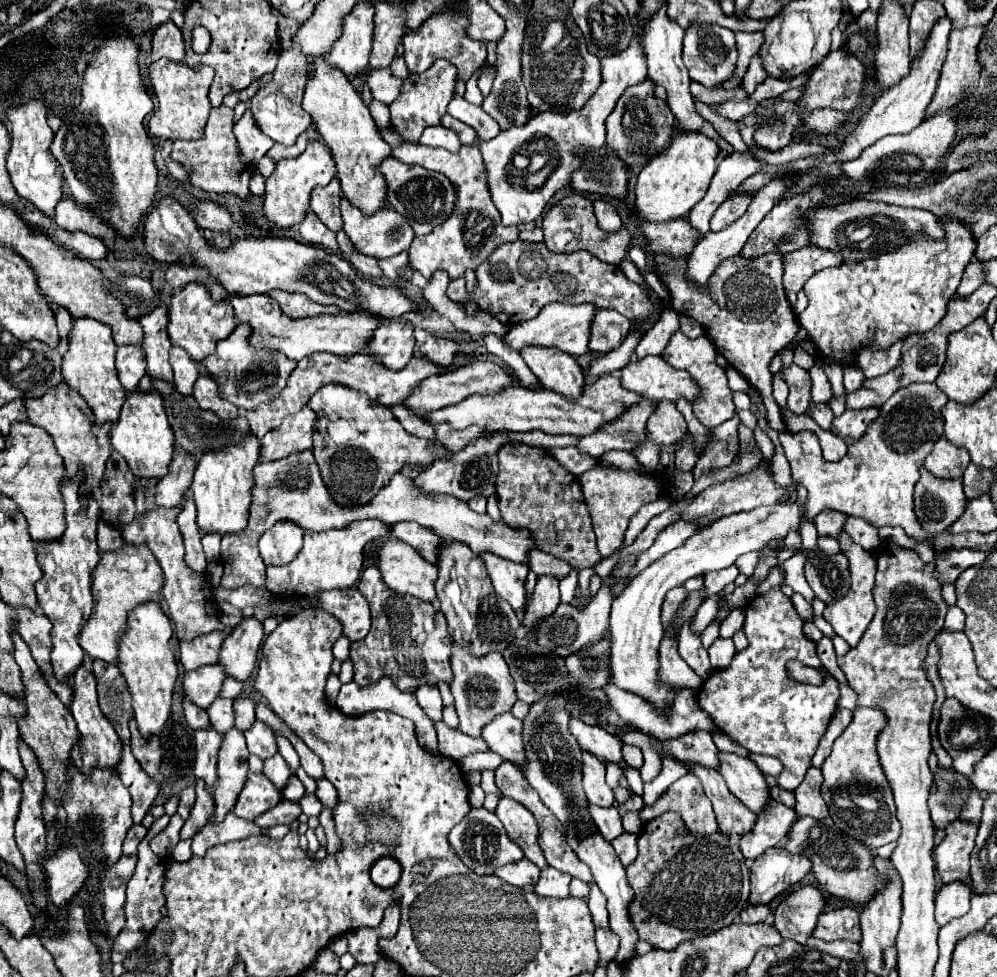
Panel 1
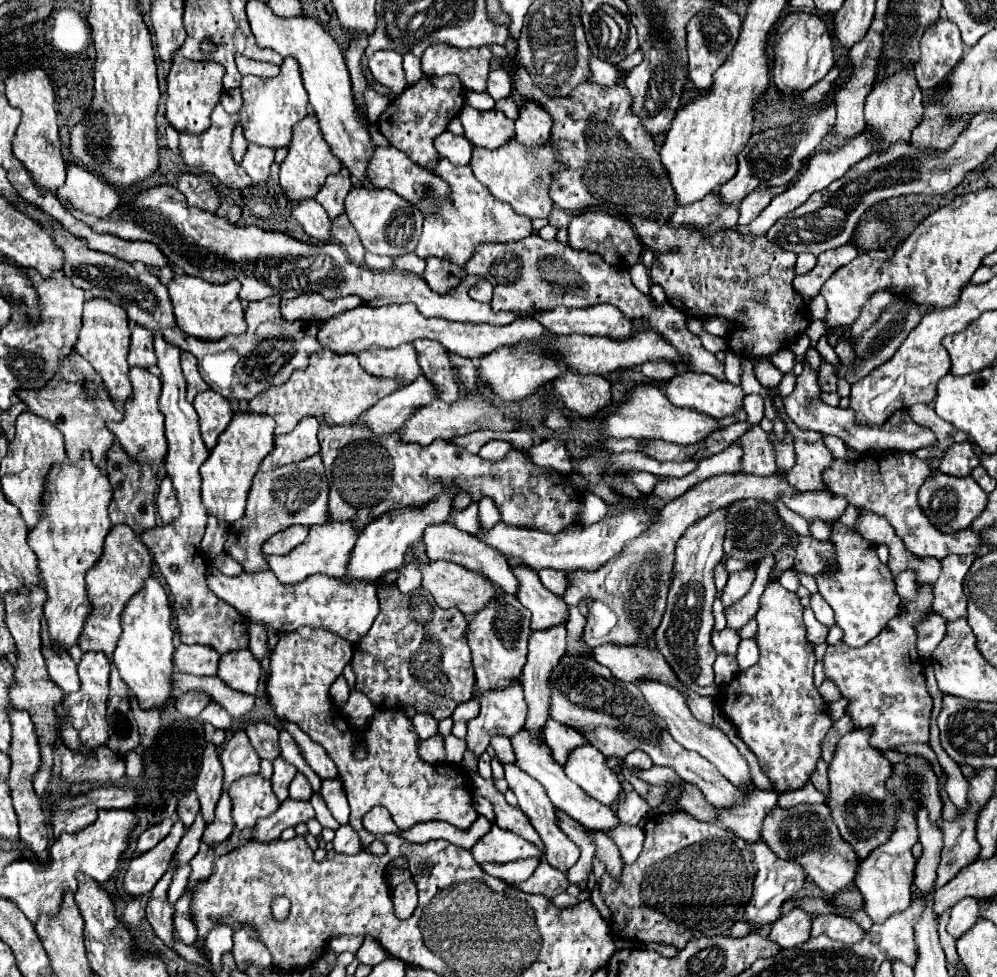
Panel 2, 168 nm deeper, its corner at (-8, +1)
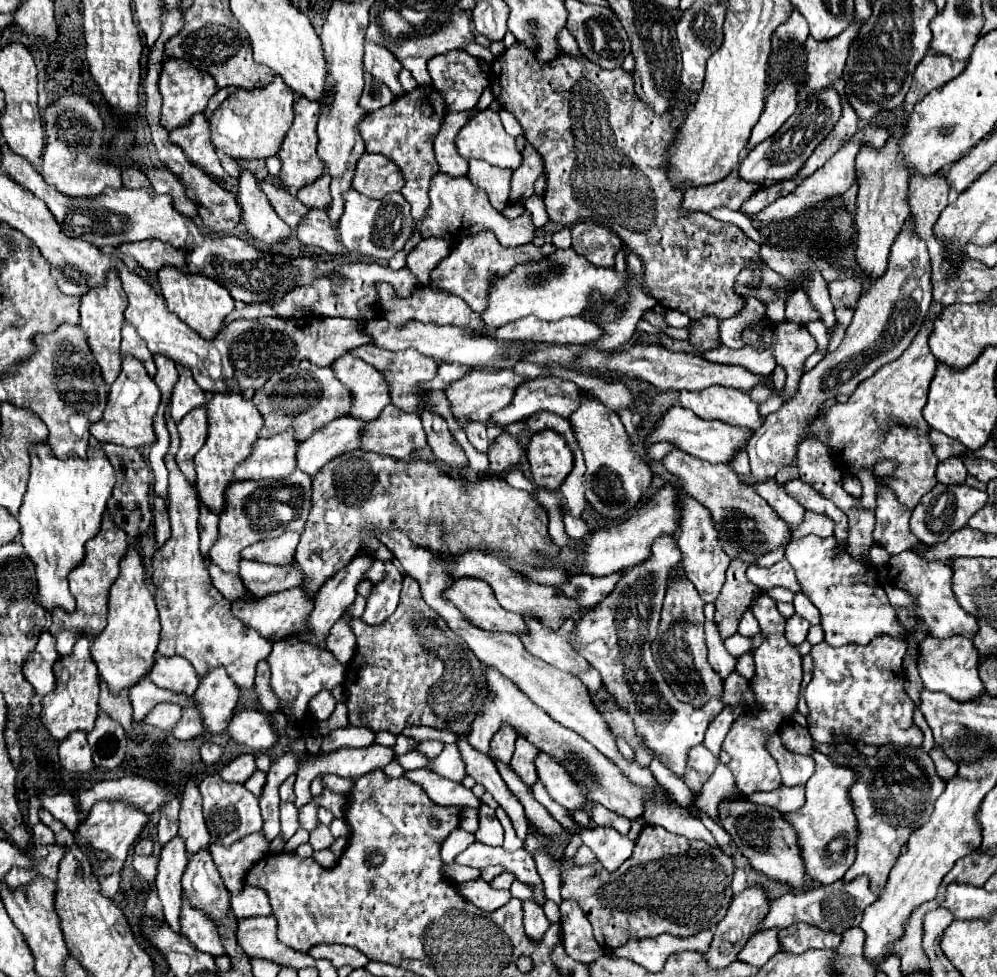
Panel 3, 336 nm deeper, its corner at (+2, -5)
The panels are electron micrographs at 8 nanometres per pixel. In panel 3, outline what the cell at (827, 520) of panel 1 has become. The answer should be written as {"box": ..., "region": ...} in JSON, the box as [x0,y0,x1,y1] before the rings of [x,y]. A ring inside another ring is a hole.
{"box":[572,534,724,776],"region":[[[664,534],[664,538],[656,538],[656,542],[652,542],[652,558],[648,558],[648,562],[640,562],[640,566],[620,570],[620,582],[614,586],[612,594],[574,624],[572,646],[576,646],[576,652],[602,674],[602,684],[616,698],[616,704],[632,714],[646,748],[660,754],[662,762],[668,764],[674,774],[682,776],[686,770],[688,750],[704,740],[710,720],[722,712],[724,704],[720,698],[712,698],[712,702],[706,702],[702,708],[678,702],[650,652],[650,642],[654,640],[660,624],[660,610],[670,570],[678,562],[680,550],[676,548],[676,538],[668,538],[668,534]]]}

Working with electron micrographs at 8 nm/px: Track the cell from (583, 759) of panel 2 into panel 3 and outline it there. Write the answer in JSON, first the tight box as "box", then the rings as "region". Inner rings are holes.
{"box":[536,754,588,812],"region":[[[540,754],[536,758],[536,770],[548,794],[560,806],[568,808],[570,812],[588,808],[588,798],[584,798],[584,794],[580,792],[580,784],[572,778],[572,774],[568,774],[568,770],[564,770],[564,766],[560,766],[560,762],[556,762],[556,758]]]}

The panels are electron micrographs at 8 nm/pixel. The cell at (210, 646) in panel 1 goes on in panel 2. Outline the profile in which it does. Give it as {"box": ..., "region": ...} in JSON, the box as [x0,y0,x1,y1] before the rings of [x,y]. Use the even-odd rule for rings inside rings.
{"box":[174,644,218,676],"region":[[[180,644],[174,652],[174,668],[192,676],[214,676],[218,668],[218,652],[202,646]]]}

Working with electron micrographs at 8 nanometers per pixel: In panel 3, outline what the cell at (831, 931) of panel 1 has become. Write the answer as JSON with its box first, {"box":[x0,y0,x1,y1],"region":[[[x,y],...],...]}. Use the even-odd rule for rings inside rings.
{"box":[780,924,842,954],"region":[[[792,924],[780,930],[780,944],[784,950],[802,954],[808,948],[830,948],[836,950],[842,942],[842,934],[828,934],[816,926]]]}

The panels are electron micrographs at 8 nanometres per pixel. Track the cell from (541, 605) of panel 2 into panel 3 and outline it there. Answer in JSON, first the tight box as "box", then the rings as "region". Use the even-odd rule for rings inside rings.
{"box":[520,618,588,674],"region":[[[524,618],[524,620],[528,626],[528,634],[524,634],[524,638],[520,640],[530,654],[552,664],[558,670],[572,674],[588,668],[588,662],[582,656],[578,656],[578,652],[572,648],[568,640],[574,622],[564,622],[560,630],[548,630],[548,626],[540,626],[536,618]]]}

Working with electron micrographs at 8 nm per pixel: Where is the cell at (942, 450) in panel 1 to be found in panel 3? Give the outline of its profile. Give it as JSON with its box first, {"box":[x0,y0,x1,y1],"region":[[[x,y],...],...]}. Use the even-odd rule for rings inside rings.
{"box":[936,456,968,484],"region":[[[956,456],[940,462],[936,468],[936,480],[942,484],[962,484],[966,476],[968,472],[962,464],[962,458],[956,458]]]}

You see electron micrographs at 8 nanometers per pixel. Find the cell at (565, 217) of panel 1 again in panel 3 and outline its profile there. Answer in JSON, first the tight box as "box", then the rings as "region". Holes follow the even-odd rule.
{"box":[572,222,622,266],"region":[[[578,222],[572,226],[572,248],[576,250],[576,254],[592,262],[592,266],[614,266],[614,256],[622,250],[622,242],[612,230],[596,222]]]}

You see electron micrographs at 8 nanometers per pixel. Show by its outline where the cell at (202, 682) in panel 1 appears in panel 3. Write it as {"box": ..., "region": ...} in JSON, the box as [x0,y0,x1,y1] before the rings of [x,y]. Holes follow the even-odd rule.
{"box":[144,702,180,730],"region":[[[162,702],[158,706],[152,708],[152,712],[144,718],[144,722],[164,728],[164,730],[172,730],[172,726],[176,726],[176,722],[180,720],[180,706],[178,704],[170,704],[170,702]]]}

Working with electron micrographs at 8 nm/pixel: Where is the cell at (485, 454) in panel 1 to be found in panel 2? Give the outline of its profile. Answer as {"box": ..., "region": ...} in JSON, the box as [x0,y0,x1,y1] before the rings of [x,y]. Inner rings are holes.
{"box":[342,500,452,584],"region":[[[438,500],[438,504],[430,504],[430,508],[422,508],[422,512],[402,512],[402,510],[386,512],[386,516],[380,516],[378,520],[374,520],[374,524],[368,524],[366,532],[362,532],[358,536],[356,546],[350,552],[348,574],[342,580],[344,582],[356,582],[358,580],[358,582],[376,584],[382,578],[382,574],[386,574],[388,570],[400,570],[404,564],[406,550],[414,542],[422,540],[426,526],[446,522],[450,512],[452,512],[450,500]]]}

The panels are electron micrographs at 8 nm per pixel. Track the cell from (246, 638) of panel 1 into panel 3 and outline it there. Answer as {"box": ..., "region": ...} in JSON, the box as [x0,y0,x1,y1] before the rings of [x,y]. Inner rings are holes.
{"box":[194,670,240,734],"region":[[[210,670],[194,694],[198,712],[210,734],[222,734],[240,698],[240,686],[228,678],[226,670]]]}

